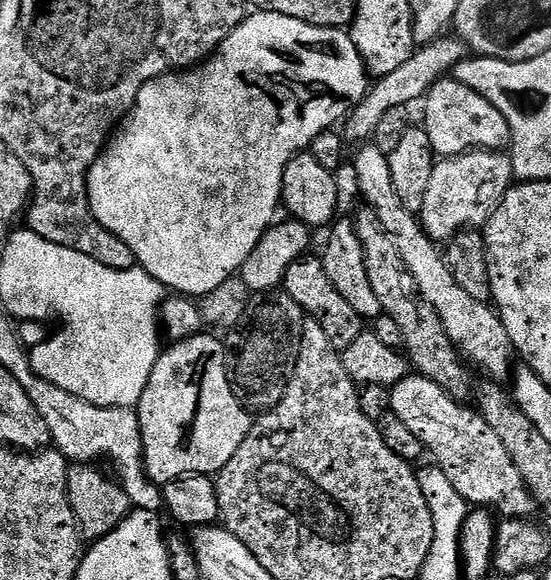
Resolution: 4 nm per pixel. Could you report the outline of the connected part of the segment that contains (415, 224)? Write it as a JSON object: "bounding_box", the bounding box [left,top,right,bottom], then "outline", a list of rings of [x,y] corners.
{"bounding_box":[355,143,513,378],"outline":[[[375,143],[364,144],[360,148],[364,149],[355,157],[355,181],[359,184],[360,195],[367,200],[364,201],[366,208],[375,211],[381,227],[395,241],[405,267],[413,275],[422,304],[435,308],[449,339],[470,364],[472,361],[477,368],[484,369],[488,378],[510,378],[513,373],[513,350],[509,331],[505,331],[505,323],[488,302],[473,299],[473,295],[468,295],[457,284],[457,279],[453,279],[453,271],[449,271],[447,258],[441,252],[440,246],[428,237],[420,218],[405,211],[401,199],[397,199],[387,153],[379,150],[378,144],[371,144]]]}

